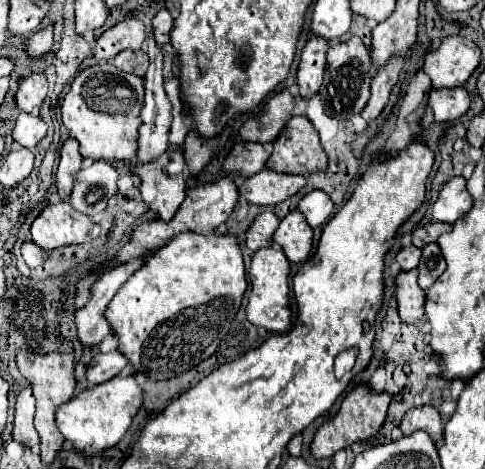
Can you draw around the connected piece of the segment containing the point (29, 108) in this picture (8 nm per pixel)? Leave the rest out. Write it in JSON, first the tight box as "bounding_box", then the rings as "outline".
{"bounding_box":[16,73,48,113],"outline":[[[44,73],[30,75],[20,83],[20,89],[16,93],[16,103],[24,113],[36,113],[46,97],[48,91],[48,81]]]}

